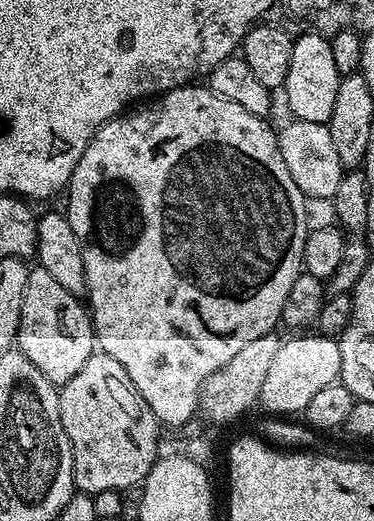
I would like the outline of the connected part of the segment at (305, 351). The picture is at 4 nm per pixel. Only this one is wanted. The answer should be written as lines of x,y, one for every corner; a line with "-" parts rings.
295,334
292,340
284,339
279,345
277,358
273,358
269,366
269,375
261,386
259,404
267,407
271,414
293,414
289,412
306,413
307,408
313,402
325,386
336,383
341,370
341,350
338,339
314,334

